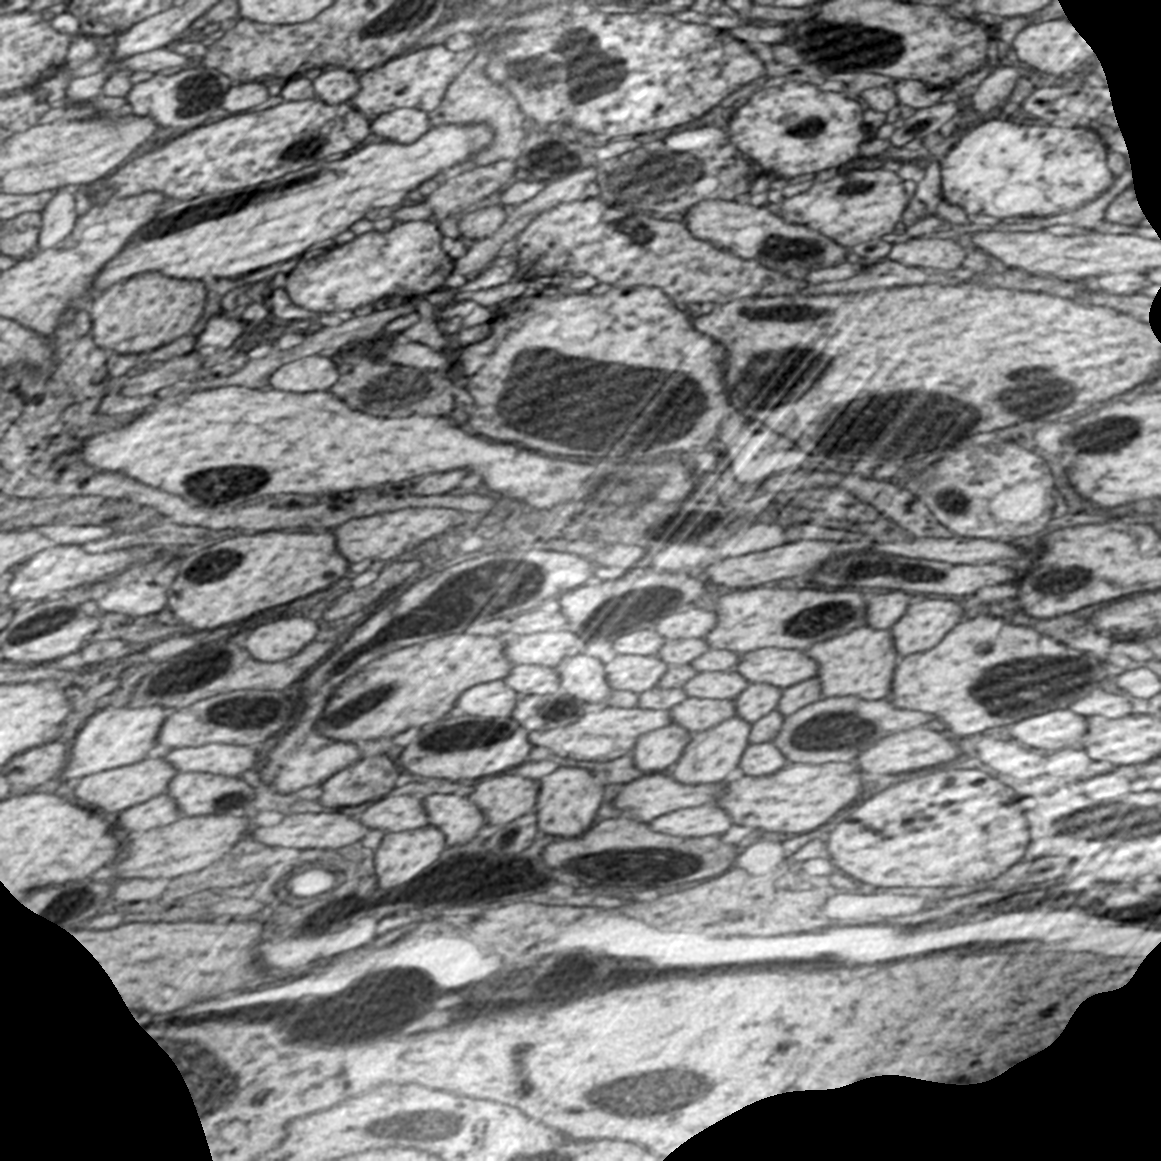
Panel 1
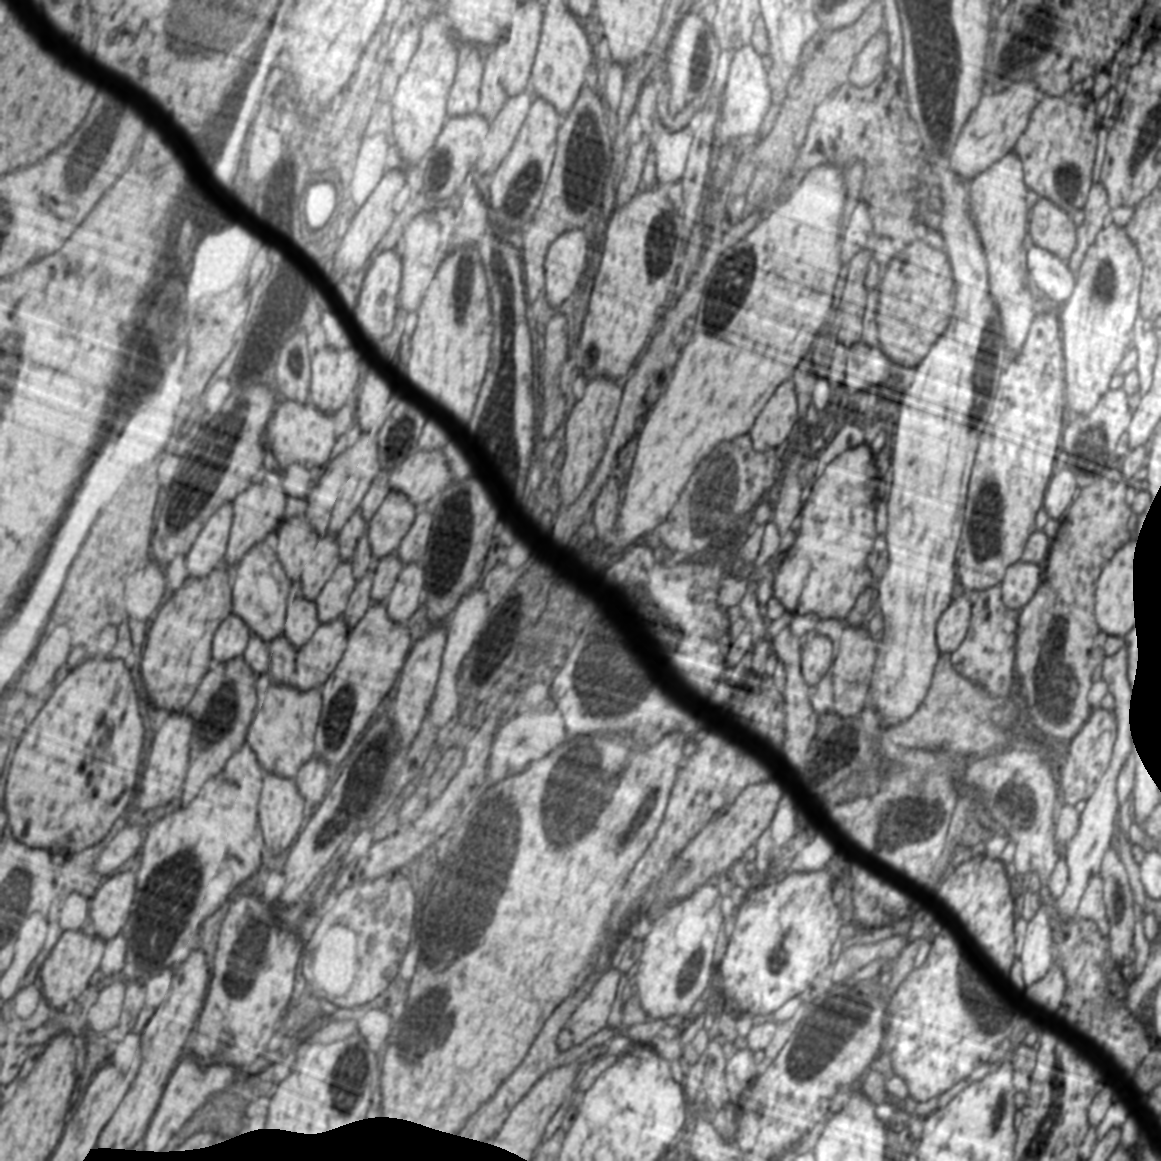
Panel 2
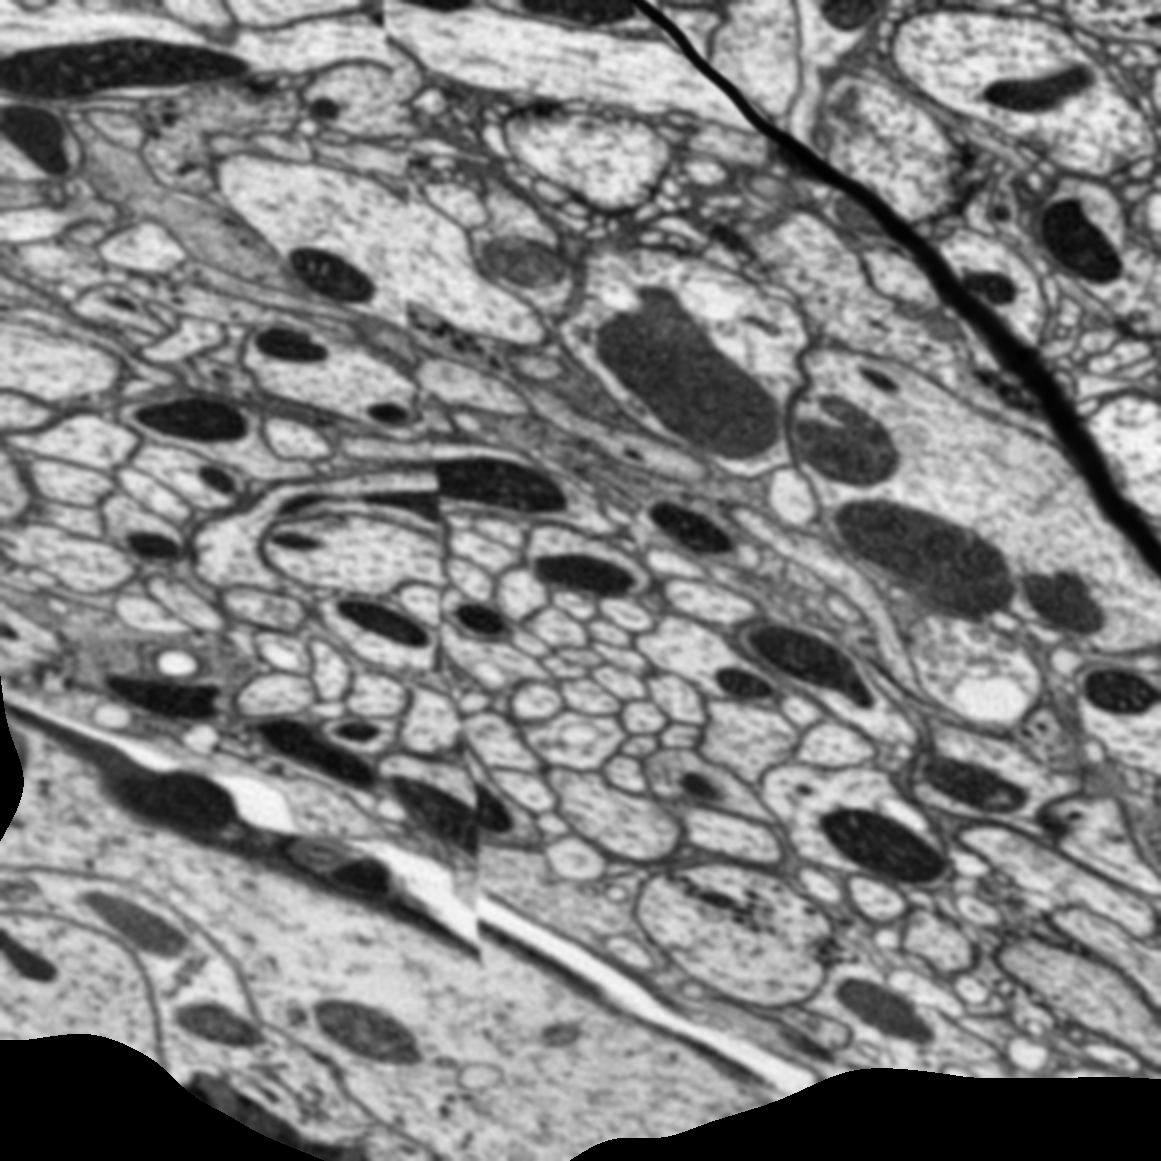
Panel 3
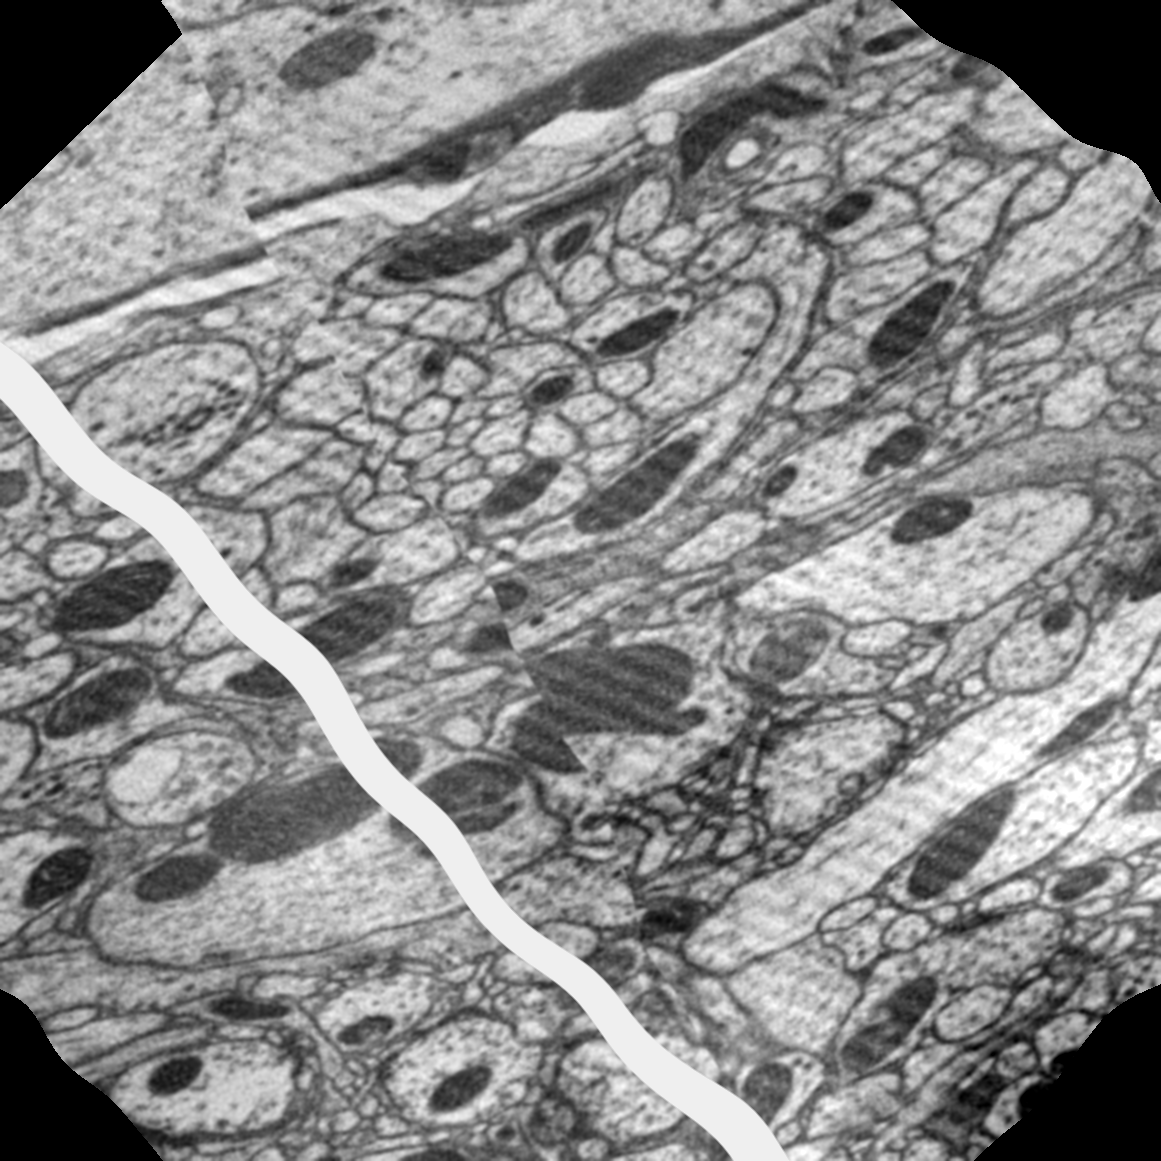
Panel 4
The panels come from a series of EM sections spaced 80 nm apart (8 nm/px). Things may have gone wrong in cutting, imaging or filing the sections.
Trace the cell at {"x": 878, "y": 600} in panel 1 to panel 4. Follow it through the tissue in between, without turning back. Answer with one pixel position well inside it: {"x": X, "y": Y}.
{"x": 290, "y": 599}

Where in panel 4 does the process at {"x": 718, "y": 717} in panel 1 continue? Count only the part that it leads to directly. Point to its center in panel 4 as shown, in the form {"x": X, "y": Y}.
{"x": 434, "y": 410}

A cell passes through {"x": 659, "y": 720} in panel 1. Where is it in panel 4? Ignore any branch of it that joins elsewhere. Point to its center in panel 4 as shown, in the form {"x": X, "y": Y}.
{"x": 511, "y": 369}

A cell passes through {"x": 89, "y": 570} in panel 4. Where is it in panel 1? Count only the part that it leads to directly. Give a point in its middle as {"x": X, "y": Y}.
{"x": 1062, "y": 729}

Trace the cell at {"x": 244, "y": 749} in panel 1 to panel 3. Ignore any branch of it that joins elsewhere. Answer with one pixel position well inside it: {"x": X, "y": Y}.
{"x": 143, "y": 487}

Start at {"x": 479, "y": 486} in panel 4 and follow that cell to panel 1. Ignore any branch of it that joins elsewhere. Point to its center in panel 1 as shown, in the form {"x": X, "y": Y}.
{"x": 698, "y": 623}

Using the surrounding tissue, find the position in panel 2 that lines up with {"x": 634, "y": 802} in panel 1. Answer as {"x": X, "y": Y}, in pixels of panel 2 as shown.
{"x": 258, "y": 506}

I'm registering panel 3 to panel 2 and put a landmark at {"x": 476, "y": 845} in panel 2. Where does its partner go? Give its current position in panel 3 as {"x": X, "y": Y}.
{"x": 893, "y": 551}

